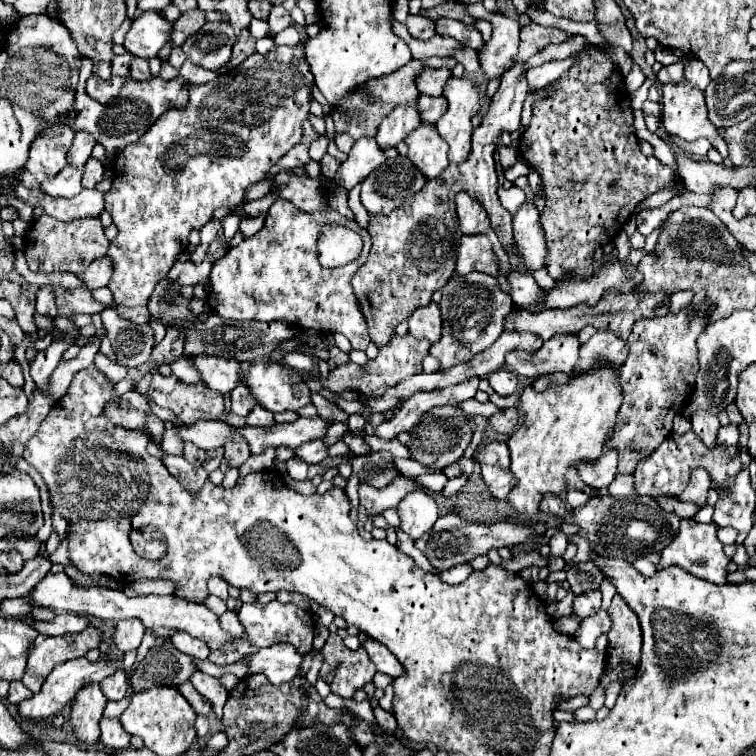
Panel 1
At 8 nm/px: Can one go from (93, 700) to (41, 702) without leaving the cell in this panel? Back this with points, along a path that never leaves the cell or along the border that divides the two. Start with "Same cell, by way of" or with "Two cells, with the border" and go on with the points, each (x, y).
Two cells, with the border (67, 709), (70, 707), (71, 702), (73, 702), (76, 693), (84, 685), (95, 682), (100, 684)

